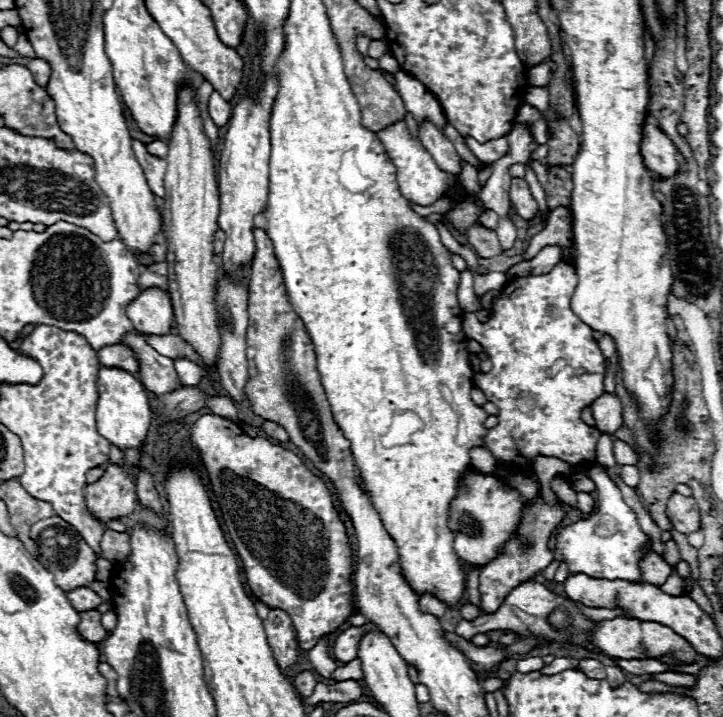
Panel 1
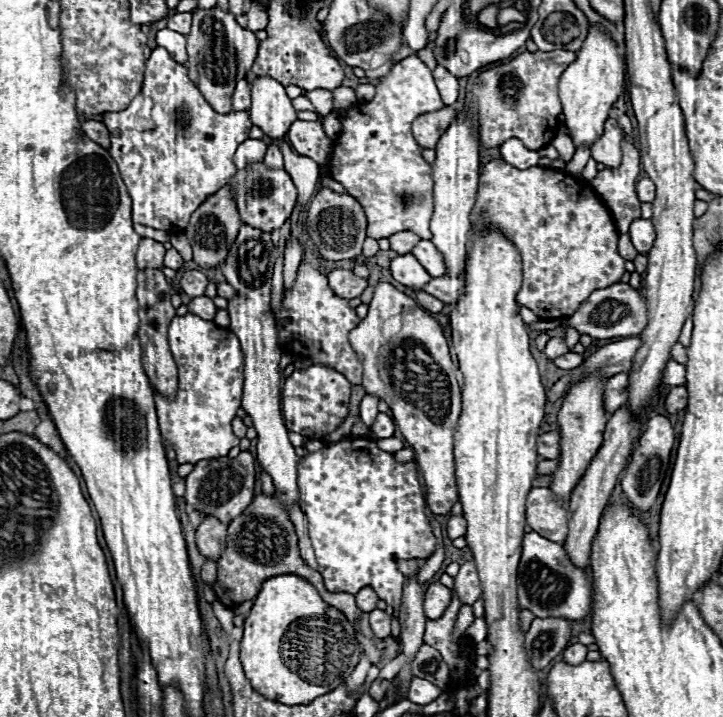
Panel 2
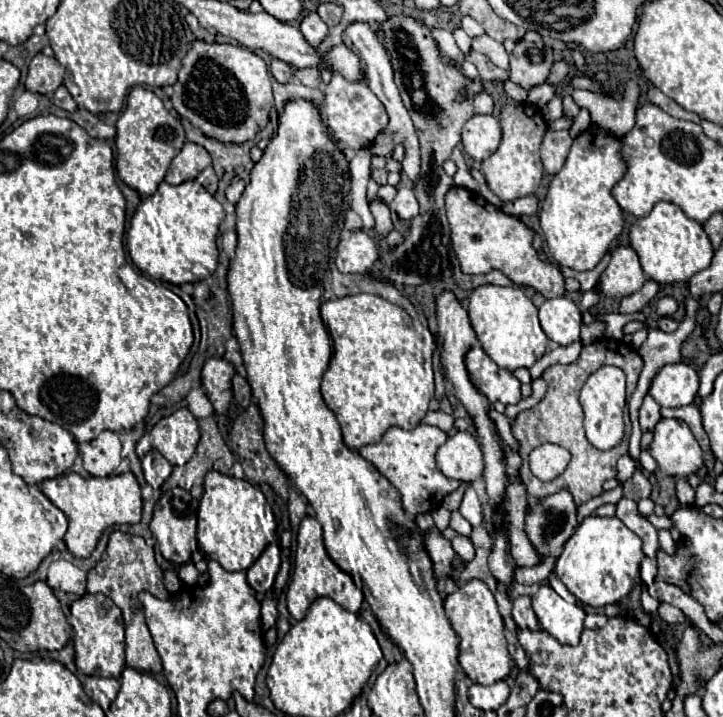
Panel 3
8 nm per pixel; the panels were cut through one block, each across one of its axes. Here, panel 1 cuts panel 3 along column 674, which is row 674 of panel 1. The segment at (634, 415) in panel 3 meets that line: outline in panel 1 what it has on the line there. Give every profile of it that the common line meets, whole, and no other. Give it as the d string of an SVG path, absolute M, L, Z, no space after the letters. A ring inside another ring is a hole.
M356 658L356 660L350 660L346 666L338 666L332 672L330 678L336 680L336 682L342 682L342 680L360 680L362 678L362 664L360 664L360 660Z

